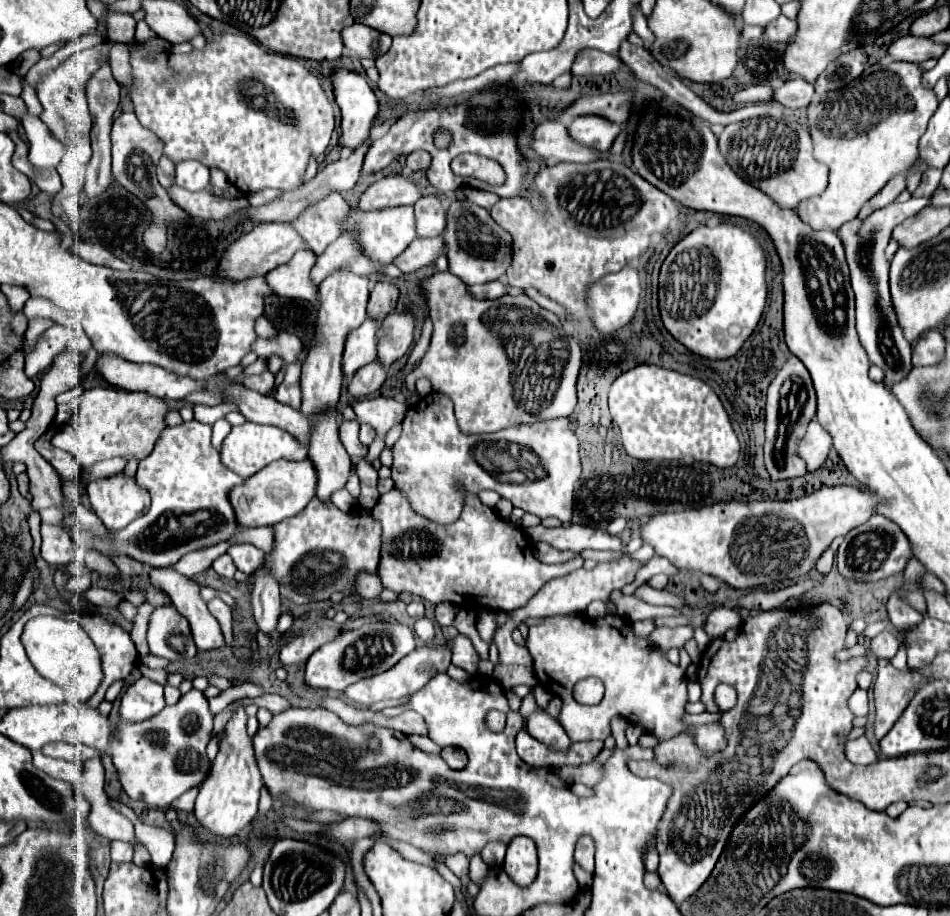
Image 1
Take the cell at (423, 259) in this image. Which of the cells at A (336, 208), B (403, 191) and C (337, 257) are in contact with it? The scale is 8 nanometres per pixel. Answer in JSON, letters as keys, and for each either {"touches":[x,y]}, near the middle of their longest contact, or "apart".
{"A":"apart","B":"apart","C":{"touches":[397,268]}}

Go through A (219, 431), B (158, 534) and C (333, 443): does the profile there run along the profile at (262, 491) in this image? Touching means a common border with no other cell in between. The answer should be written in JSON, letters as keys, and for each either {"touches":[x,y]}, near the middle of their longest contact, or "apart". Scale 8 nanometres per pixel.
{"A":"apart","B":{"touches":[231,504]},"C":{"touches":[315,474]}}

